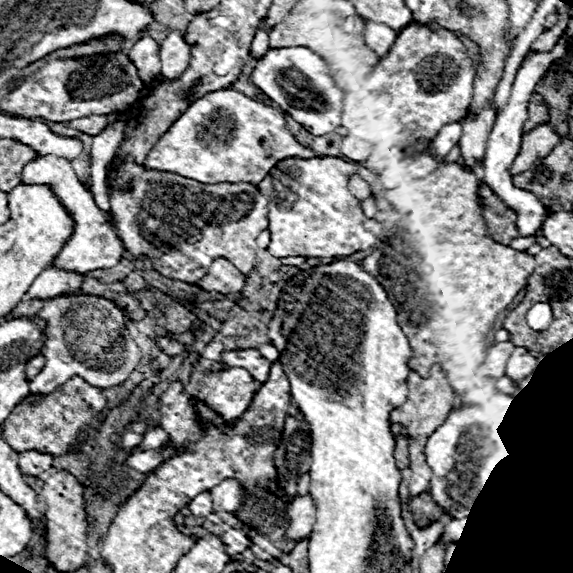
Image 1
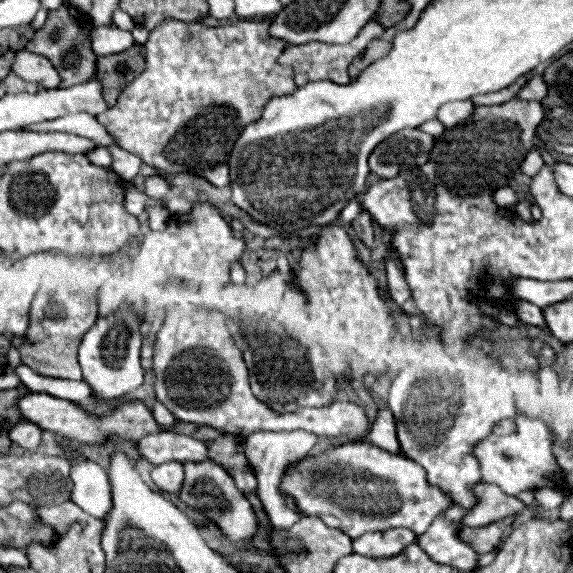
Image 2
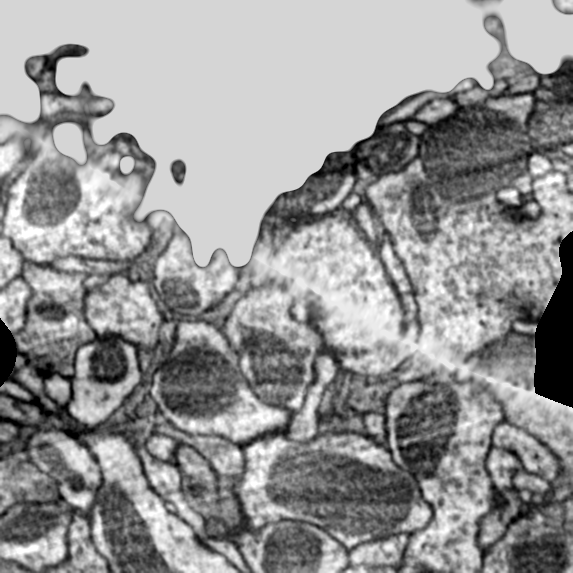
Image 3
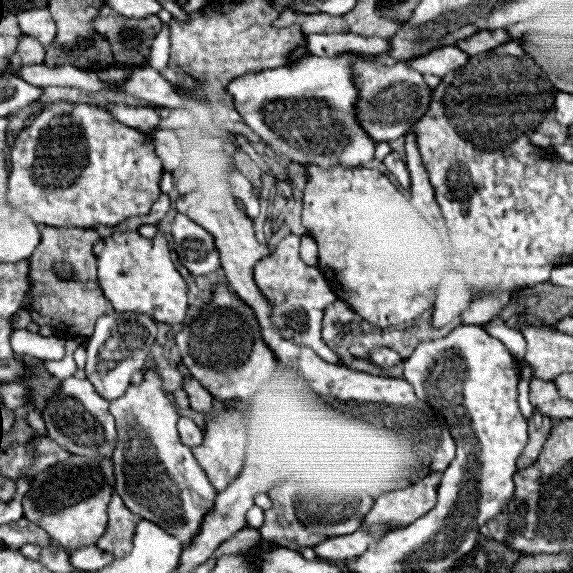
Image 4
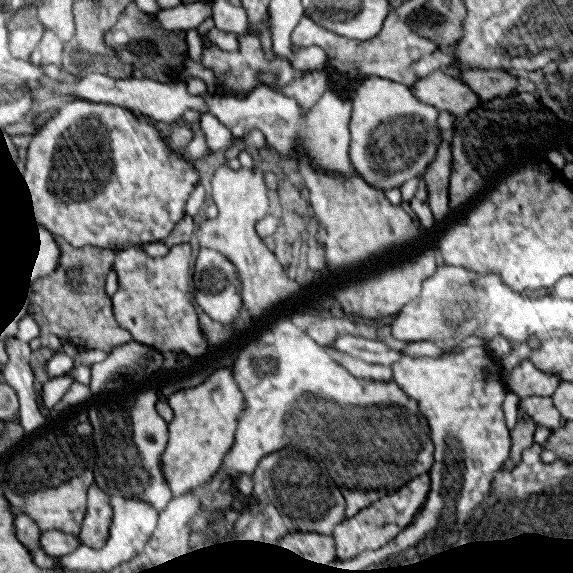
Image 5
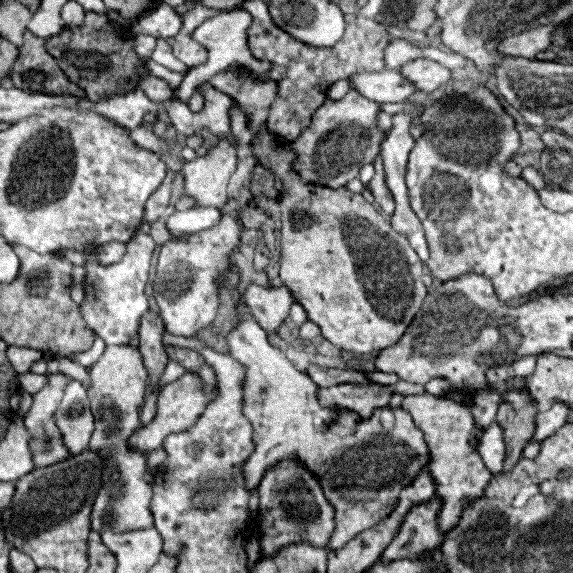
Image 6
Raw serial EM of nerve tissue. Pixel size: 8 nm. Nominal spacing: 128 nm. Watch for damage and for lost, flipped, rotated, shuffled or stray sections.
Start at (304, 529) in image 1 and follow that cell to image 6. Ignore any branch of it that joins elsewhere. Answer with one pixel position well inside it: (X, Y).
(390, 86)

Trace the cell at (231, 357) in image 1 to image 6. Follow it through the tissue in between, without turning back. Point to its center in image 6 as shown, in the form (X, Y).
(383, 196)

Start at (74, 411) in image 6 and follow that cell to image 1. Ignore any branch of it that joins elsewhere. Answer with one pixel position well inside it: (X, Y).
(292, 77)

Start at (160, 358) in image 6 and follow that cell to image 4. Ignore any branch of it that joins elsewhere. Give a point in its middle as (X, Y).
(200, 399)

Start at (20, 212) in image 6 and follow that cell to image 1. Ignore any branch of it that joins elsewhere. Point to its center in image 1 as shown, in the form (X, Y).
(421, 83)

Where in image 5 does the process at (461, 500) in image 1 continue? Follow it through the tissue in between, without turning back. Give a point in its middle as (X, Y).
(350, 7)

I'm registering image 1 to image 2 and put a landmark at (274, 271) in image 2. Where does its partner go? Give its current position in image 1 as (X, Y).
(261, 265)

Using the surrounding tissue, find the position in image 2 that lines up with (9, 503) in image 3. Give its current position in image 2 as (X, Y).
(9, 500)

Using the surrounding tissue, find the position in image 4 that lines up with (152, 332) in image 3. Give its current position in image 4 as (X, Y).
(171, 290)

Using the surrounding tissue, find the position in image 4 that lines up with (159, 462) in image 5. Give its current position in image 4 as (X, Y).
(182, 481)

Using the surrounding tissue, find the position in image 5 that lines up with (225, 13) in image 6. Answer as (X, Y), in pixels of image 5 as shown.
(266, 4)

